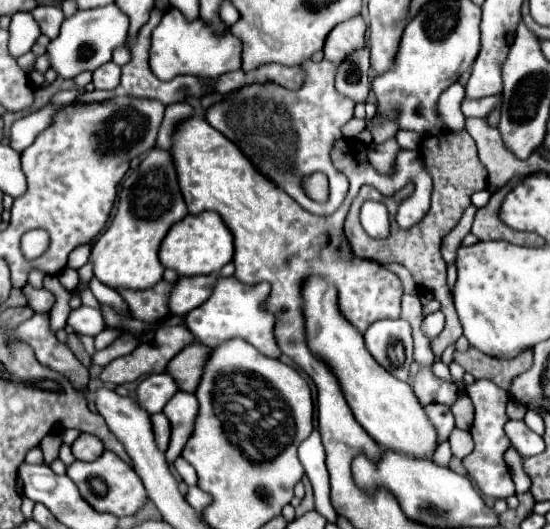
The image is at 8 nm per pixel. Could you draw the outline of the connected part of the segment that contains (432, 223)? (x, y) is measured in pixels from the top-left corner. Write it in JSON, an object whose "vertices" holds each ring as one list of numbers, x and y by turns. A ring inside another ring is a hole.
{"vertices":[[443,130,441,134,437,136,425,136,423,142,421,142,421,156,423,156,423,166,425,170,431,174,433,178,433,192,431,192,431,210,427,212,427,216,415,224,413,228,409,230,401,230,397,224,395,224,395,212,397,212,397,206,399,202,411,194,411,184,407,184,405,188,401,188,401,192,393,194,393,196,383,196,379,194,373,186,363,186,357,194,357,198,353,200,351,208,349,208,349,214,345,218,345,236,349,240,349,246,353,250,355,256,363,258,363,260,373,260,373,262,379,262,379,264,385,264,385,262,397,262,401,266,405,266,411,274,413,274,413,280,417,284,419,290,425,290,429,292,435,300,439,300,441,304,441,312,445,314,447,318,447,324,443,328,443,332,431,340,431,350,433,354,439,358,443,354,443,350,457,342,457,338,463,334,461,330,461,322,457,318,457,312,455,312,455,304,453,304,453,298,451,298,451,292,449,292,449,286,447,286,447,264,445,260,441,258,441,252,439,252,439,246,441,246,441,238,459,222,459,218,463,216,463,212,471,206,471,194,479,192,479,190,485,190,487,188,487,170,481,166,481,160,477,156,477,146,473,142,473,138,469,136,467,130,461,130,461,132,455,132,455,130],[367,200,377,200,377,202,383,202,387,208,389,208,389,218,391,218,391,232,387,238,383,240,377,240,377,238,371,238,361,222,359,222,359,208,363,202]]}

